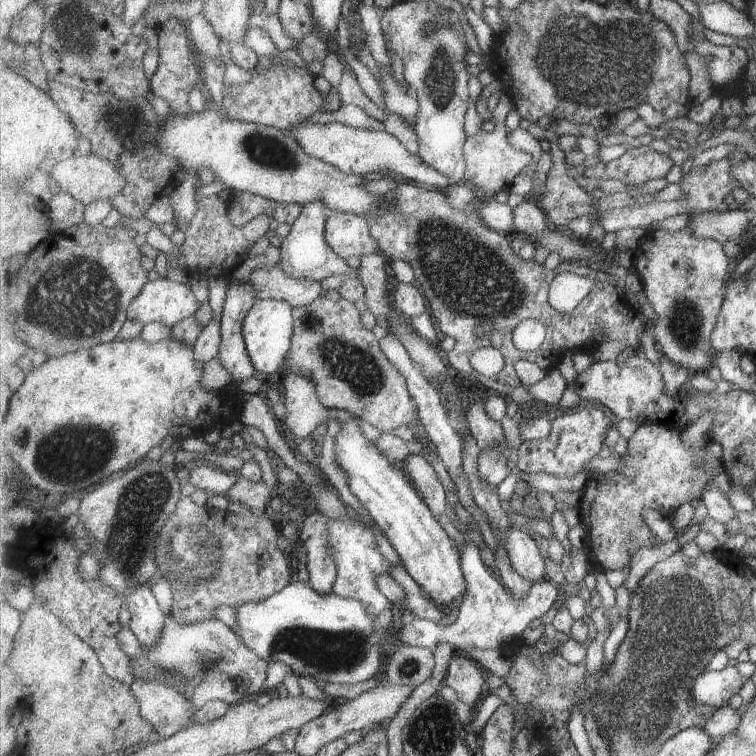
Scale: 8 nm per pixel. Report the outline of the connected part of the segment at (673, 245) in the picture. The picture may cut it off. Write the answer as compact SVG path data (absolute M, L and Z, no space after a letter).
M689 227L679 231L652 229L651 235L634 254L636 273L657 316L651 323L661 351L693 374L707 372L716 362L717 348L713 346L712 336L735 261L727 258L720 241L697 237Z

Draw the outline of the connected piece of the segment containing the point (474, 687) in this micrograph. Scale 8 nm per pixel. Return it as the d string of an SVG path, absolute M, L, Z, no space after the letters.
M457 656L451 660L444 685L451 687L459 700L469 707L479 702L487 671L475 660Z

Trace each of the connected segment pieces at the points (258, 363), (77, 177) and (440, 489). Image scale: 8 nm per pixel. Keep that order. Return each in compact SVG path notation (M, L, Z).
M278 299L258 300L243 320L243 336L256 371L277 374L284 371L294 336L293 307Z
M93 152L85 156L74 154L61 162L55 160L55 164L51 164L49 180L59 182L61 191L71 194L83 205L91 204L95 200L111 201L112 197L120 194L127 184L125 176L113 162L105 158L98 158Z
M413 454L401 464L401 468L417 486L417 490L421 492L435 517L438 519L445 516L445 510L447 510L445 486L441 484L441 480L439 480L435 468L429 464L429 460L425 456Z

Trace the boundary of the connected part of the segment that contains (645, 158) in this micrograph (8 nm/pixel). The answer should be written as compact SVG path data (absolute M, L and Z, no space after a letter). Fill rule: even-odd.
M648 146L631 147L621 158L609 164L602 161L586 167L584 176L593 180L619 180L626 186L641 186L649 180L665 179L675 162L667 155L652 151Z

